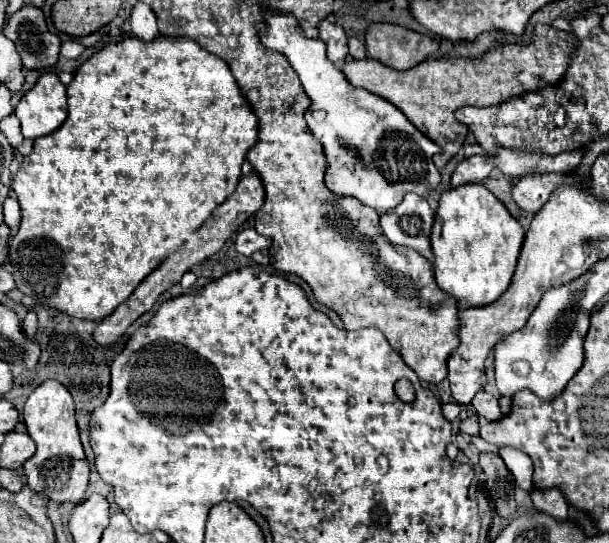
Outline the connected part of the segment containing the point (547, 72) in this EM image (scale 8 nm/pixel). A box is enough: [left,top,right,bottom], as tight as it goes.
[342,23,576,169]

